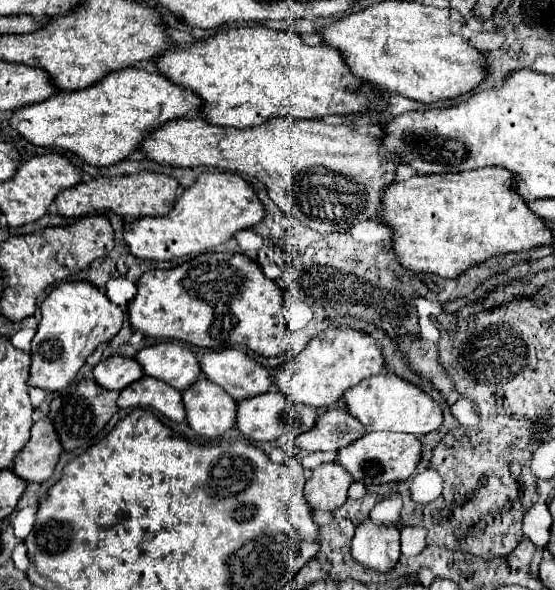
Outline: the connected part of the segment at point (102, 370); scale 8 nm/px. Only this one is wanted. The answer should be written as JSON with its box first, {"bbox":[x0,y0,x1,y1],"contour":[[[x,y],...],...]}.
{"bbox":[93,355,145,391],"contour":[[[113,355],[105,361],[101,361],[99,365],[95,365],[93,369],[93,377],[95,381],[109,389],[109,391],[121,391],[125,389],[127,385],[131,385],[133,381],[141,379],[145,373],[141,369],[141,365],[135,361],[135,359],[129,359],[129,357],[119,357],[119,355]]]}

